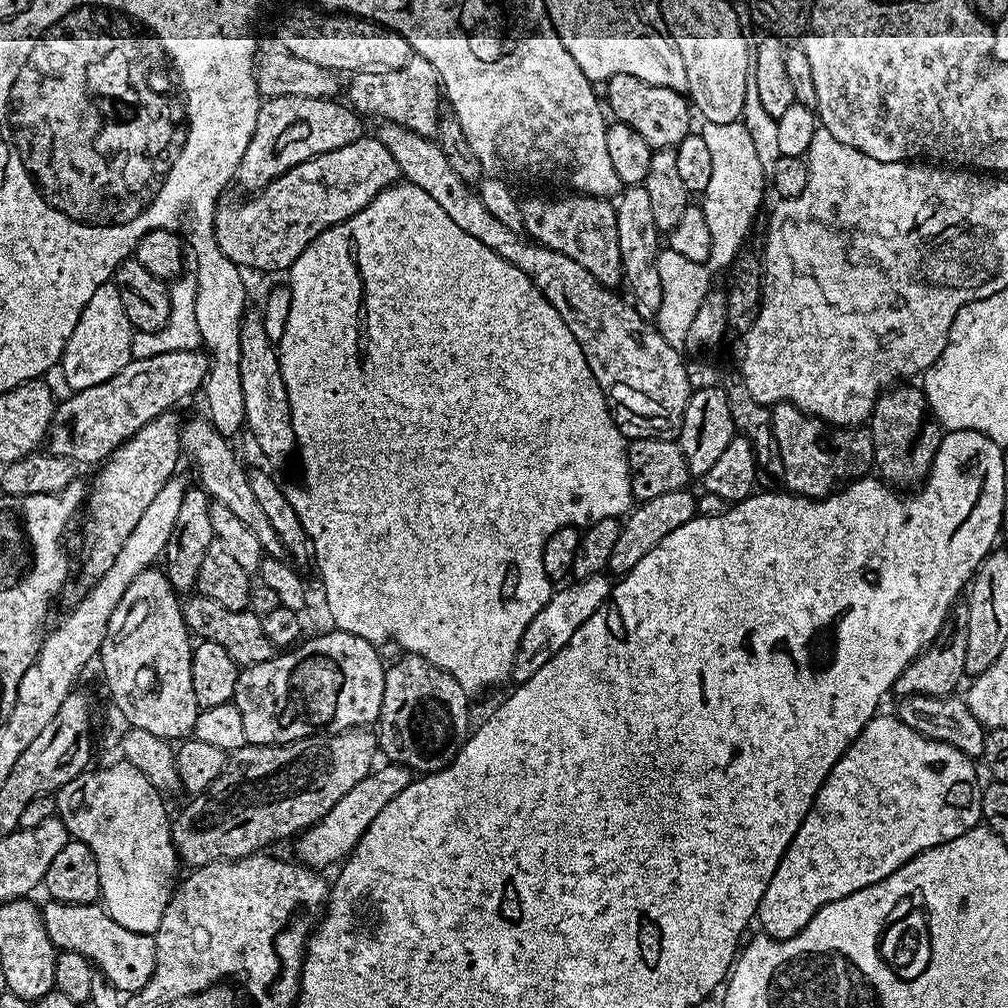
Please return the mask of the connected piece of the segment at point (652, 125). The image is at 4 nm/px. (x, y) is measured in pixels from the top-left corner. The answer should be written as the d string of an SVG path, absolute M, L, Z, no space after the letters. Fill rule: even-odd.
M614 74L606 83L608 85L606 104L610 112L610 107L612 107L612 112L616 115L613 117L619 123L630 126L630 130L638 130L638 134L642 134L642 138L646 138L646 142L653 150L675 148L682 142L682 138L686 138L693 131L692 116L694 117L694 112L685 93L675 92L666 86L654 86L650 82L642 82L642 78L634 78L630 74Z

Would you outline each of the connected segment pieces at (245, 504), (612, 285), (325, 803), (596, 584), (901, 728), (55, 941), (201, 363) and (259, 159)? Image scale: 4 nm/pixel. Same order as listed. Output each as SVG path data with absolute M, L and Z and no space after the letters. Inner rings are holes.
M207 418L192 420L189 424L187 421L183 425L182 448L185 453L192 452L193 458L196 459L196 468L200 471L199 487L203 488L213 501L229 507L240 521L246 522L246 526L250 526L250 530L254 530L258 542L264 547L265 556L284 560L286 553L282 538L278 534L278 530L274 530L274 526L270 526L270 518L266 518L254 490L250 490L246 468L240 465L235 450L228 444L231 443Z
M567 194L561 200L543 200L536 196L520 205L523 229L535 243L574 258L578 266L586 266L590 274L605 288L615 289L621 283L624 267L622 250L618 246L618 218L616 205L602 196Z
M353 728L347 732L339 732L333 736L311 736L310 738L302 738L295 740L289 744L250 744L247 743L237 752L231 753L227 757L224 765L224 772L206 792L202 792L191 797L192 800L180 812L180 817L171 821L172 840L176 847L176 854L189 869L201 868L207 864L213 864L219 860L241 860L247 856L255 856L267 844L272 844L275 840L284 840L287 836L295 837L316 824L328 811L334 806L334 802L338 802L338 798L342 798L342 794L346 794L346 790L350 790L350 786L358 786L358 782L362 782L362 778L366 778L369 772L373 771L374 763L372 759L376 756L376 744L378 745L378 736L375 731L365 730L364 728Z
M601 574L581 580L573 579L557 587L546 606L542 606L542 610L538 610L538 614L530 618L530 626L526 626L516 651L511 679L516 684L524 684L534 678L534 673L542 670L542 666L546 666L546 662L550 662L550 658L554 658L554 654L558 654L558 650L562 650L562 646L566 646L566 642L574 638L574 630L578 630L578 626L582 626L582 622L586 622L586 618L590 618L590 614L594 614L598 606L602 606L605 598L612 593L612 585L613 581L607 575Z
M895 714L873 716L869 724L860 731L858 738L852 740L852 744L842 754L842 758L838 758L838 762L830 770L826 782L814 798L802 826L798 826L798 834L794 834L790 846L784 851L784 856L778 862L778 870L774 870L774 878L770 878L770 882L766 886L766 894L762 894L760 899L758 924L760 920L761 926L764 927L761 928L763 935L771 936L774 940L794 938L794 934L801 932L806 926L806 922L810 922L810 918L814 918L814 914L818 914L818 910L822 906L826 906L830 902L838 902L838 898L846 898L850 894L854 894L854 890L862 890L866 886L874 886L874 882L882 882L890 874L894 874L894 870L898 870L903 864L910 862L919 852L950 842L954 838L966 834L966 830L977 827L982 820L980 814L982 788L979 783L976 785L976 768L972 764L975 763L969 757L963 756L954 746L918 734L918 730L903 724L900 717Z
M99 903L43 905L44 925L52 944L60 952L82 954L98 969L117 992L131 994L142 990L154 974L156 965L156 937L146 933L135 933L120 926Z
M176 350L170 354L154 354L154 358L138 358L129 360L126 367L118 370L114 378L106 378L106 382L98 382L98 386L90 386L81 392L73 392L68 400L59 401L56 405L56 414L52 418L50 429L51 439L60 443L59 455L76 461L77 465L99 465L109 459L112 451L128 440L142 426L149 424L164 412L175 409L179 400L192 396L204 387L204 379L208 376L210 360L203 351L186 352Z
M267 98L258 110L258 122L254 126L254 134L250 136L250 146L246 146L246 154L242 154L242 162L238 166L235 179L240 180L244 188L259 190L274 178L286 174L294 166L314 158L318 154L326 154L330 150L338 150L338 146L350 146L350 142L359 140L361 117L347 103L339 99L323 100L322 98Z

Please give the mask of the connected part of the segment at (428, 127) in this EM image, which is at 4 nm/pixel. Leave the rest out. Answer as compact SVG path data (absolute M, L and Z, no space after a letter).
M415 54L402 66L402 70L390 70L387 74L362 74L355 73L351 77L352 85L347 85L347 103L361 117L381 116L381 121L398 126L406 126L406 130L414 130L414 134L420 134L429 138L435 137L440 128L440 104L442 108L442 89L440 76L426 62L426 58Z

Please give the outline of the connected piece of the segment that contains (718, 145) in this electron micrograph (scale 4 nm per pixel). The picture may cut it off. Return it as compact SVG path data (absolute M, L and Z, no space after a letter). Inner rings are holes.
M744 122L705 123L703 127L702 135L706 138L713 165L710 183L702 193L702 207L712 243L708 256L716 256L716 264L731 265L732 261L741 255L745 247L744 239L760 212L764 188L766 192L766 164L760 161L756 140Z

